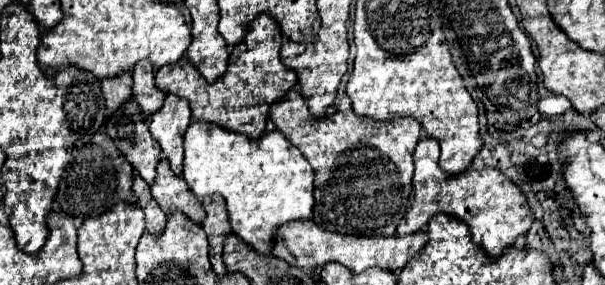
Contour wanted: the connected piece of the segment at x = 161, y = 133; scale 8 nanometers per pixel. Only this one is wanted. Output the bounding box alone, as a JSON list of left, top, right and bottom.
[151,94,191,176]

